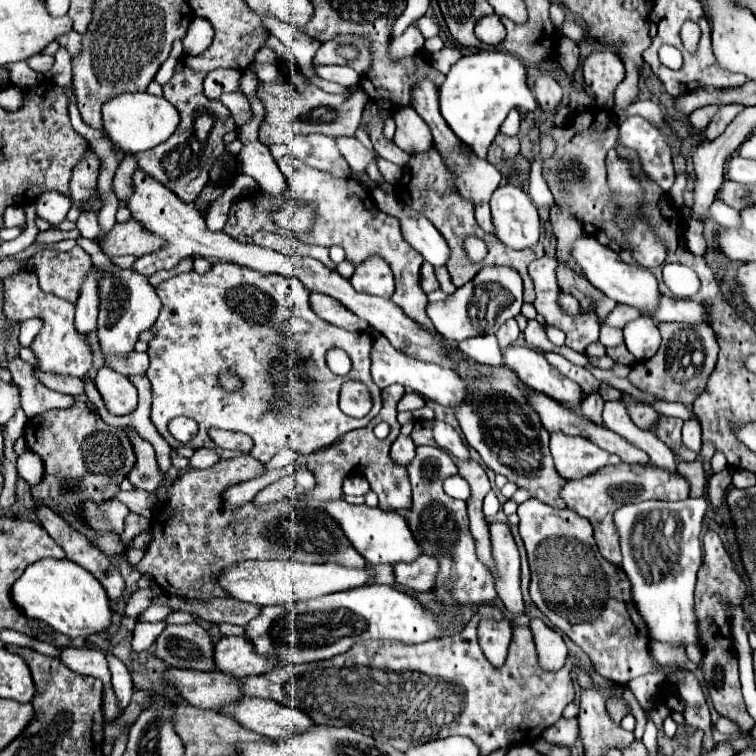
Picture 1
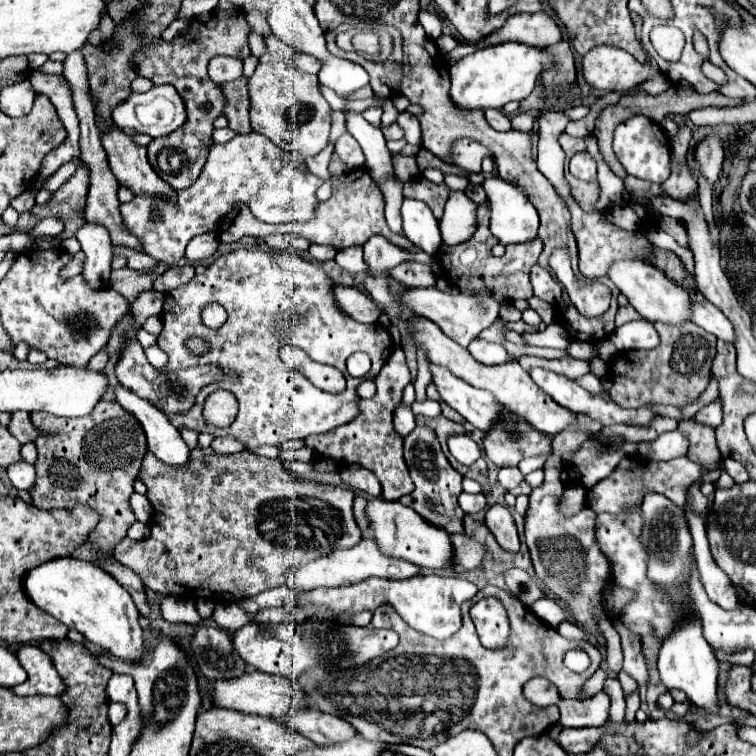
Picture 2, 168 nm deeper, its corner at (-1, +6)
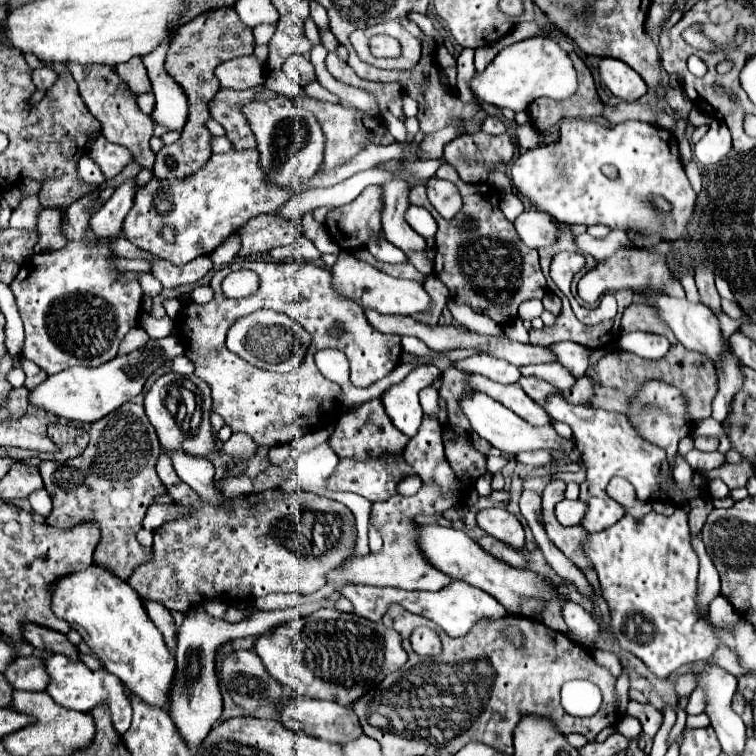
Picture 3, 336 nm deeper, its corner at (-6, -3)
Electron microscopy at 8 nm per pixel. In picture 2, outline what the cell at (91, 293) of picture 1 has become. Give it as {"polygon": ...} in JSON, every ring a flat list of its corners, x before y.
{"polygon":[[85,222,77,232,75,238,81,242,83,252,87,256,83,276,85,280,97,288,101,284,109,284,111,274,111,258,113,258,113,246,109,232,105,226,95,222]]}

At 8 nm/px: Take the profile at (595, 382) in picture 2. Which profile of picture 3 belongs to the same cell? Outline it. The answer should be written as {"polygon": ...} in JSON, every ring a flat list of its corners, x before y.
{"polygon":[[558,361,540,363,540,365,528,365,528,367,522,367,520,371,522,371,522,375,536,375,536,377,548,381,558,391,566,391,566,389,572,389,576,385,576,379,570,373,570,369,566,369]]}

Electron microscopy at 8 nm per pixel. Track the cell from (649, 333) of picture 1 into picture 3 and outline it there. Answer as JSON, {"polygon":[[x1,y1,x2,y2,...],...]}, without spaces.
{"polygon":[[636,331,636,333,624,333,618,341,618,347,622,351,630,351,644,359,660,359,670,349,670,341,662,335]]}

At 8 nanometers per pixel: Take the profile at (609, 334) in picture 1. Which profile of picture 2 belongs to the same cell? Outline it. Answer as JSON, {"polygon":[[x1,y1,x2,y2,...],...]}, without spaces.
{"polygon":[[619,306,615,324,621,326,621,324,625,324,625,322,629,322,629,320,639,320,639,318,641,318,641,316,639,316,639,312,637,312,633,306]]}

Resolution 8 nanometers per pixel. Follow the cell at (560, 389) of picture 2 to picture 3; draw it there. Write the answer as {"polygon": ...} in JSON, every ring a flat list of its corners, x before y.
{"polygon":[[562,393,548,395,544,401,544,409,546,409,546,413,550,413,550,417,554,421,562,421,572,427,574,443,576,443,582,459,586,461,588,475,586,475,586,481,580,485,580,499,588,505,588,513,582,519,582,527,586,527,590,533,596,533,596,531,602,531,602,529,614,525,625,515,623,507,617,504,612,497,608,497,608,493,606,493,606,485,612,477,628,479,634,485,636,497,644,503,658,501,658,499,676,503,678,499,692,499,696,495,708,493,706,479,698,473,694,473,690,493,682,493,678,487,676,487,676,491,668,491,666,452,660,449,656,443,642,439,638,435,638,431,632,427,632,423,626,419,626,415,606,411,606,409,594,409,590,405,574,405]]}

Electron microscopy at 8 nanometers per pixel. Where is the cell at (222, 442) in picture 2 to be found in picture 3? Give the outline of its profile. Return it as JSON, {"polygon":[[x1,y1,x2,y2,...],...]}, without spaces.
{"polygon":[[234,433,226,443,224,443,224,453,234,457,234,459,252,459,256,453,256,443,246,435,246,433]]}

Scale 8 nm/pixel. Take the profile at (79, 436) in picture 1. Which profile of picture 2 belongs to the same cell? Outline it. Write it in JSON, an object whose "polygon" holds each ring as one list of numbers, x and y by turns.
{"polygon":[[101,400,95,410,89,416,83,418,57,418,53,414,45,412,33,412,31,422,41,428,45,434,37,438,37,484,31,490,33,504,41,510,53,510,53,508,71,508,75,504,87,504,95,508,101,516,99,524,91,531,89,538,81,548,73,552,75,558,87,560,97,564,99,556,111,556,113,548,127,536,129,526,135,522,133,510,129,506,129,496,133,494,133,482,137,480,143,456,147,452,147,440,141,424,121,408,117,402,105,402]]}

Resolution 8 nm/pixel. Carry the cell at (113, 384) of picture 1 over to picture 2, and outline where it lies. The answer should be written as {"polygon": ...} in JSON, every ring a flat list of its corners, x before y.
{"polygon":[[117,386,115,394,117,394,117,402,121,402,121,406,131,414,135,414,137,420,141,422,147,434,149,452,153,452,165,464,189,462,191,456,189,446,183,442,179,430,169,422,169,418,163,412,159,412,147,400,135,396,131,390,123,386]]}

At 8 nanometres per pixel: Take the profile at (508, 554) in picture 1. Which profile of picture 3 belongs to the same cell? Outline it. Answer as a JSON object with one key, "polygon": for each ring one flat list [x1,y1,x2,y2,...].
{"polygon":[[502,507,482,509,476,515,476,521,488,535,510,545,512,549,524,547,524,529,522,529,520,521,506,509,502,509]]}

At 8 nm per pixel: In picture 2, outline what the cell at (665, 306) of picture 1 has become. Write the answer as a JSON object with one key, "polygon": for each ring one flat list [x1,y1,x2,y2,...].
{"polygon":[[703,300,703,302,695,302,691,306,691,310,693,310,693,318,691,320,697,326,701,326,707,332,711,332,719,340,725,340,725,342,733,344,733,336,735,336,733,324,729,324,727,316,717,306,713,306,707,300]]}

